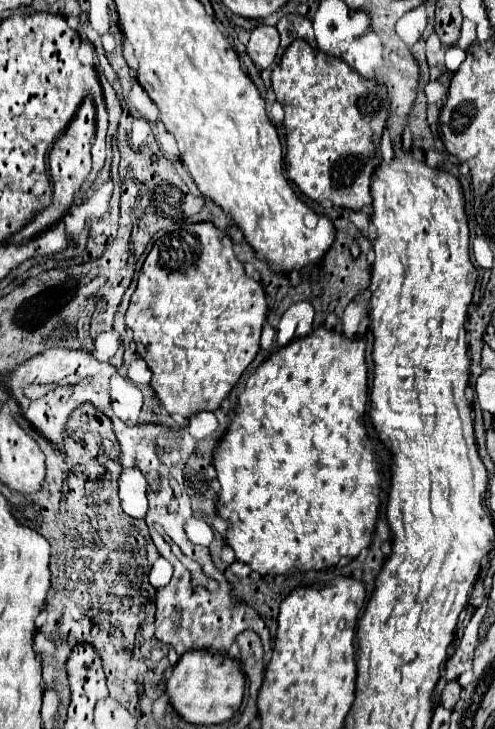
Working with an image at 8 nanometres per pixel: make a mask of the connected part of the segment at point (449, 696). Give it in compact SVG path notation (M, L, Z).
M449 682L449 684L443 688L443 692L441 692L441 706L451 710L451 708L457 704L459 694L461 694L461 686L459 686L457 682Z

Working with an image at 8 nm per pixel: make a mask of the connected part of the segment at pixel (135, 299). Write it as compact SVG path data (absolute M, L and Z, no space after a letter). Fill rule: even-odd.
M211 222L183 224L161 236L143 262L137 290L131 296L125 324L133 330L137 354L153 372L151 388L169 414L189 418L203 410L217 410L243 370L259 352L259 334L265 322L267 300L263 286L245 274L235 258L231 238Z

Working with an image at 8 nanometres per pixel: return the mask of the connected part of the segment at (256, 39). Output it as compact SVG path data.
M259 24L257 28L253 28L251 38L247 42L247 54L249 58L255 62L255 66L269 68L275 60L279 48L279 32L275 26L267 26L267 24Z

